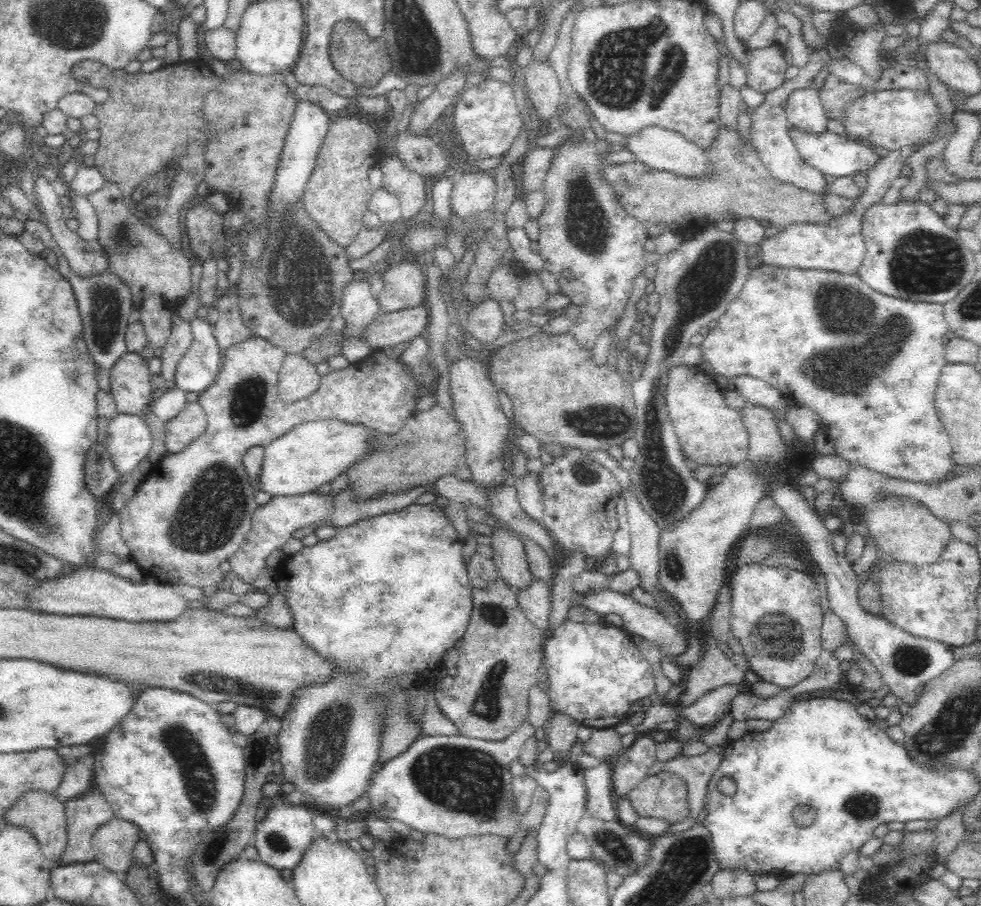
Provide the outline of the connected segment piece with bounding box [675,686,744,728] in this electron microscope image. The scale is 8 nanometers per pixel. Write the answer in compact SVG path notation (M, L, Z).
M722 686L716 688L707 694L704 694L699 700L688 707L679 707L675 710L676 720L682 715L690 717L696 727L702 727L705 724L712 724L716 720L720 721L724 714L731 711L732 698L738 693L742 693L744 688Z

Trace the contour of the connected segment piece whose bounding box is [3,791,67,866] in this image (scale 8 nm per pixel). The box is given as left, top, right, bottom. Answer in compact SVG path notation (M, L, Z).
M32 791L22 794L4 814L5 823L14 829L26 831L39 844L41 853L49 865L53 865L64 852L67 845L65 806L56 800L55 795Z

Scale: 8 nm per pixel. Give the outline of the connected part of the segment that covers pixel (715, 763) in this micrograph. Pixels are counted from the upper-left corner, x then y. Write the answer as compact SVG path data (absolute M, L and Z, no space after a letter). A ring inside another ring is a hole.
M712 746L704 754L682 755L665 764L653 764L647 768L645 777L656 774L658 769L674 769L676 773L686 776L688 789L690 789L690 803L692 812L690 816L697 819L701 810L705 807L705 798L708 792L712 775L718 770L723 759L723 747Z

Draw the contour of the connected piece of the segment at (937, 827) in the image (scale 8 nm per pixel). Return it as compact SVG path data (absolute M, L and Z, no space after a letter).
M956 812L948 818L942 818L931 824L931 828L934 839L936 839L937 861L943 862L943 858L963 841L965 828L962 824L962 816L960 816L960 812Z

